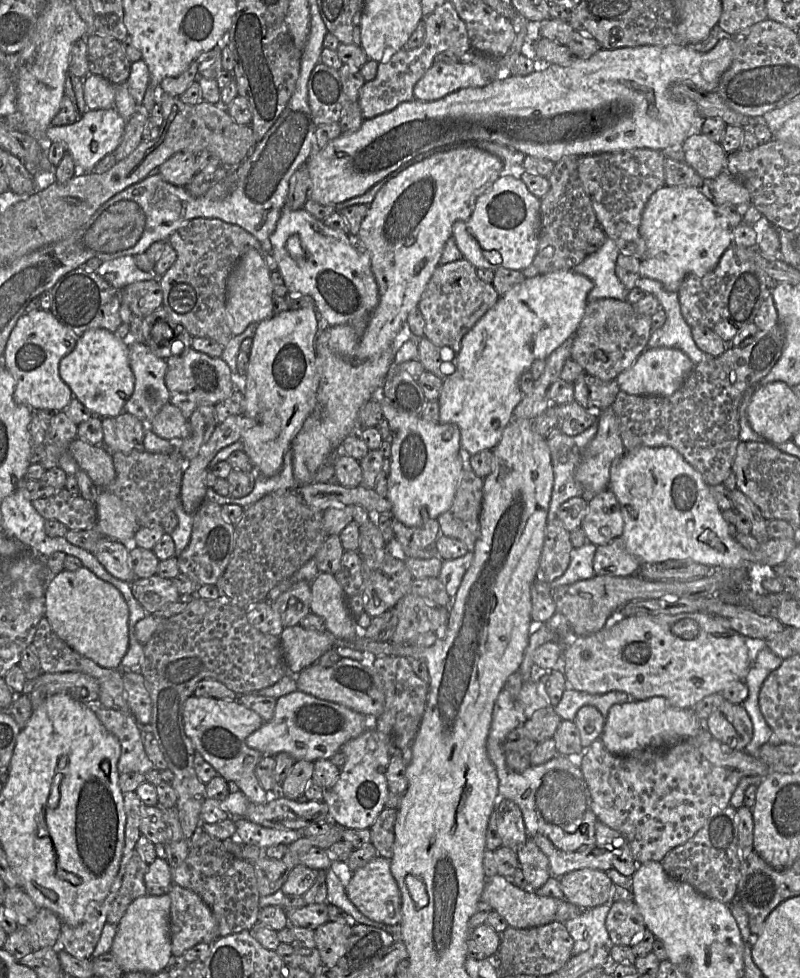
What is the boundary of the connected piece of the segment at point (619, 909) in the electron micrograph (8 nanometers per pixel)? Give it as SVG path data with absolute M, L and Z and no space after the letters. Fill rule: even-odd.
M613 901L605 920L610 944L630 946L646 929L639 908L634 901Z

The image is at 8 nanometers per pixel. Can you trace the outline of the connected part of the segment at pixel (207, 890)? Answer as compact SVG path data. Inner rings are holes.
M201 826L191 837L187 858L172 870L172 883L197 893L210 907L218 922L219 936L251 930L258 923L260 894L253 863L227 852L221 840L211 837Z

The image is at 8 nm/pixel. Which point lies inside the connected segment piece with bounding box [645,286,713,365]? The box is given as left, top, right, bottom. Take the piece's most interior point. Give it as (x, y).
(676, 333)

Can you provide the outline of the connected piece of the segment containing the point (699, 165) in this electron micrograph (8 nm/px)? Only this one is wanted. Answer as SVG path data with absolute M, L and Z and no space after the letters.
M690 135L683 142L682 151L685 162L704 180L714 179L726 170L728 153L706 135Z

